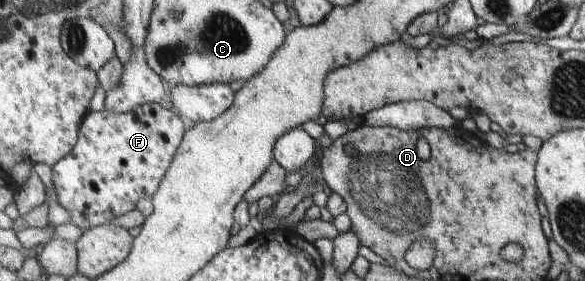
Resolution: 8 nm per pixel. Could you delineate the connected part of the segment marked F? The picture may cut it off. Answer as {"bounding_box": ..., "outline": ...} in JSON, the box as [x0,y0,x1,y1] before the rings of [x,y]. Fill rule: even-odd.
{"bounding_box":[53,103,189,229],"outline":[[[163,103],[144,104],[128,114],[91,111],[81,125],[74,152],[53,167],[59,204],[69,213],[71,223],[84,229],[107,225],[136,209],[144,198],[153,198],[189,127]]]}

